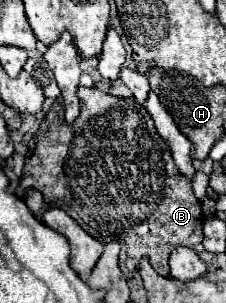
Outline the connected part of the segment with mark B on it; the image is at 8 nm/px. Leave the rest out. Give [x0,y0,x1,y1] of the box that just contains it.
[19,86,203,276]

